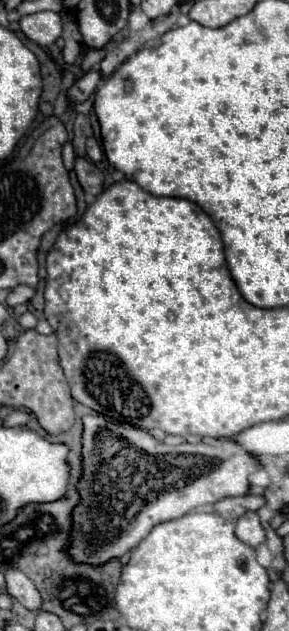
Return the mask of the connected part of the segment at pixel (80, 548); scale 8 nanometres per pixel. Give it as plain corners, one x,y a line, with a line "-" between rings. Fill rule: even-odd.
102,414
82,418
82,476
76,484
80,502
72,510
72,530
66,554
72,562
88,562
92,566
102,566
112,558
120,558
130,552
152,526
182,518
190,510
204,504
214,504
226,496
244,496
248,492
248,474
258,470
256,458
240,448
236,442
226,440
222,446
208,444
188,444
168,446
158,442
150,432
128,426
124,422
112,422

